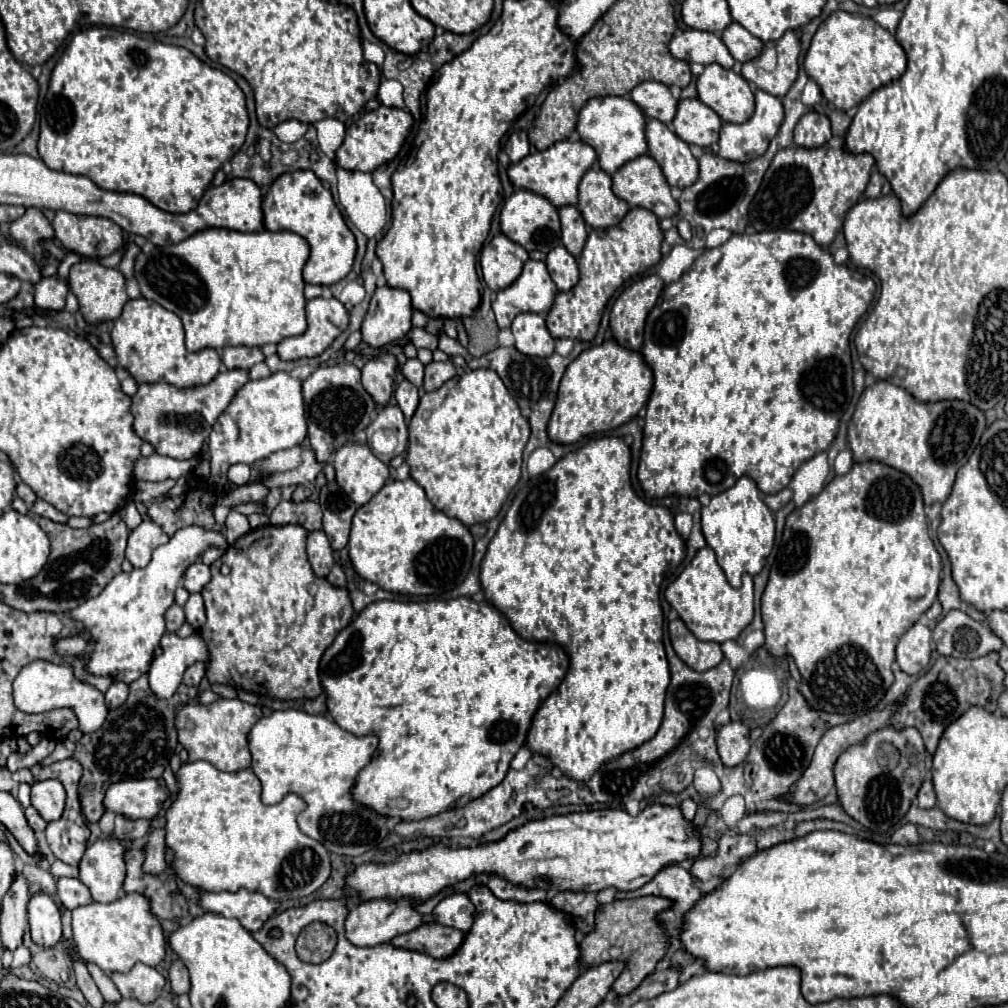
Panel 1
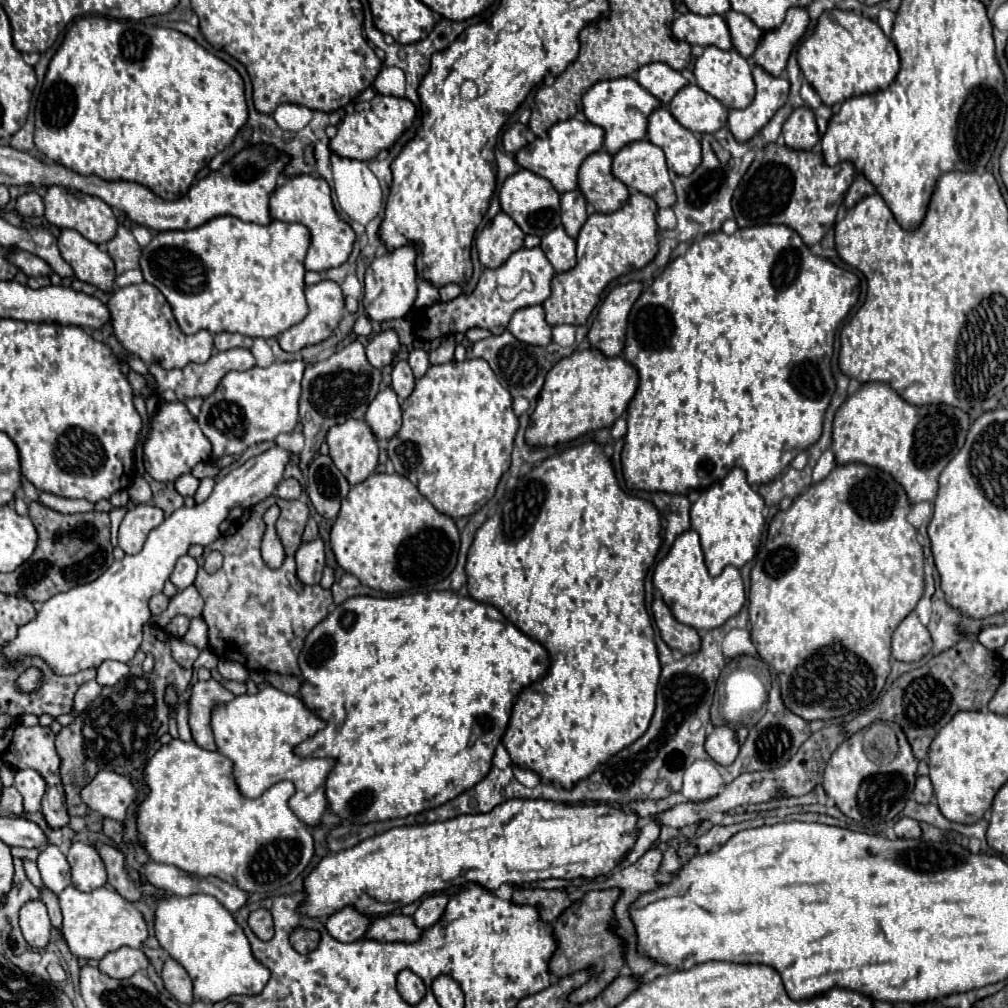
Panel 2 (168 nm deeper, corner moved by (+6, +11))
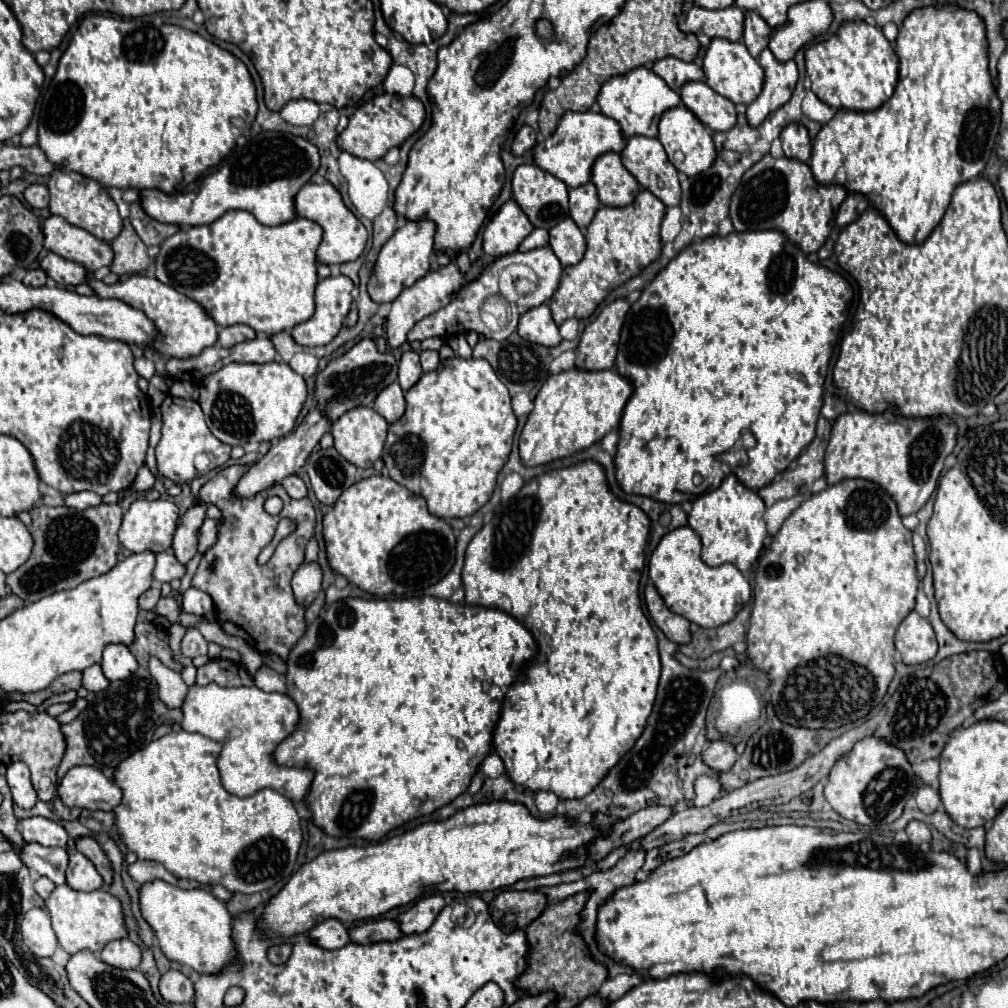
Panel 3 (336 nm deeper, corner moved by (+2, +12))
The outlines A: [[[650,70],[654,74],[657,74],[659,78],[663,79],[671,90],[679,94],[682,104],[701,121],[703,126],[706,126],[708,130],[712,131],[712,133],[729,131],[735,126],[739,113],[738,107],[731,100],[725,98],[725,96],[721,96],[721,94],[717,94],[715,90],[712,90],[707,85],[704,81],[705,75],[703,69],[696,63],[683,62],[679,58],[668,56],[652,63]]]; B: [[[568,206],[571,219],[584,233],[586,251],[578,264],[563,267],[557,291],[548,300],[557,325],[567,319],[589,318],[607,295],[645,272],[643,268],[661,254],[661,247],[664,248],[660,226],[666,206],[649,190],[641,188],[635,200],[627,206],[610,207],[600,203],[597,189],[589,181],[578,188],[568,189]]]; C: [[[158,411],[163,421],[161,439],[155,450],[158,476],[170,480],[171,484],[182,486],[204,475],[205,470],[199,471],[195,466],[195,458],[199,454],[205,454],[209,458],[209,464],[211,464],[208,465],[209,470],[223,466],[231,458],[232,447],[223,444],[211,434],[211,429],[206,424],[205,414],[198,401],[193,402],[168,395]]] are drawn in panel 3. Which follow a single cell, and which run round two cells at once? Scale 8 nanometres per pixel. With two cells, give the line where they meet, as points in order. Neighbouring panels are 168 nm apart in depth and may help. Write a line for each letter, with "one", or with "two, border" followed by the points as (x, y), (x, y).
A: two, border (703, 81), (687, 81), (679, 89), (678, 93)
B: two, border (601, 204), (586, 226), (585, 232)
C: one

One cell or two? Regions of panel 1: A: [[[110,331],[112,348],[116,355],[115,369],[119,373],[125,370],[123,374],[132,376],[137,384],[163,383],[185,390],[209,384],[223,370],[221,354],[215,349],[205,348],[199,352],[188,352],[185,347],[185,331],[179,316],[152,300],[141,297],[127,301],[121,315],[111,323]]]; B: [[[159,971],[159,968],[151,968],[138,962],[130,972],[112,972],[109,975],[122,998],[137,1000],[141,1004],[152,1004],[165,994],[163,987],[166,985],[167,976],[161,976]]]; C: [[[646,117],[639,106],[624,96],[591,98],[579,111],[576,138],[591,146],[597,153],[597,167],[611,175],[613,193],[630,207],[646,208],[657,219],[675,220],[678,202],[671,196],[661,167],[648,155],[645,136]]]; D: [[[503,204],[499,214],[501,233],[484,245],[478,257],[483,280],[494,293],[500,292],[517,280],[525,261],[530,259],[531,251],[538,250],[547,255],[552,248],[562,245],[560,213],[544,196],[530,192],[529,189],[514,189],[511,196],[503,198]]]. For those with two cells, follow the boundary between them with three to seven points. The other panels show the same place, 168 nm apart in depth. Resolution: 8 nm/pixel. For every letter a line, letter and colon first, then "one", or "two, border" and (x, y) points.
A: one
B: one
C: two, border (647, 153), (629, 159), (611, 175)
D: two, border (501, 233), (504, 233), (518, 243), (528, 253)

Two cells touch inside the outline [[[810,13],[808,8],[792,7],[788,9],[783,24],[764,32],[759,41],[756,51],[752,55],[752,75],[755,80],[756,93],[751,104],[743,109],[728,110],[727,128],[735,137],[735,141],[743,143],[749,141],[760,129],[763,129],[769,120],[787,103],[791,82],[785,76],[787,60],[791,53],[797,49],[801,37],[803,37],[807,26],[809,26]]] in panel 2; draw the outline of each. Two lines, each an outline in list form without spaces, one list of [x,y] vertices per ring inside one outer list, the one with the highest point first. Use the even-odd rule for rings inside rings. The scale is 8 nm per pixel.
[[[792,7],[788,9],[781,26],[764,32],[752,55],[752,63],[763,67],[769,75],[784,76],[787,60],[797,49],[801,37],[809,26],[809,19],[808,8]]]
[[[752,64],[756,93],[751,104],[743,109],[728,110],[727,128],[735,141],[749,141],[787,103],[791,82],[787,76],[769,75],[763,67]]]

